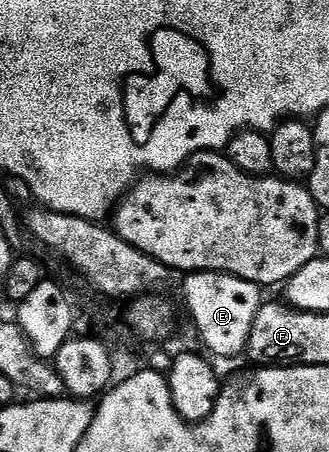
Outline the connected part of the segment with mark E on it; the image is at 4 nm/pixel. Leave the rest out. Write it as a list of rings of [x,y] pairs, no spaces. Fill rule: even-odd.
[[[214,271],[189,273],[183,281],[188,313],[196,324],[196,333],[201,343],[209,349],[207,352],[213,358],[236,357],[239,353],[241,356],[247,350],[250,331],[254,327],[254,315],[258,315],[262,304],[261,286],[229,273]]]

